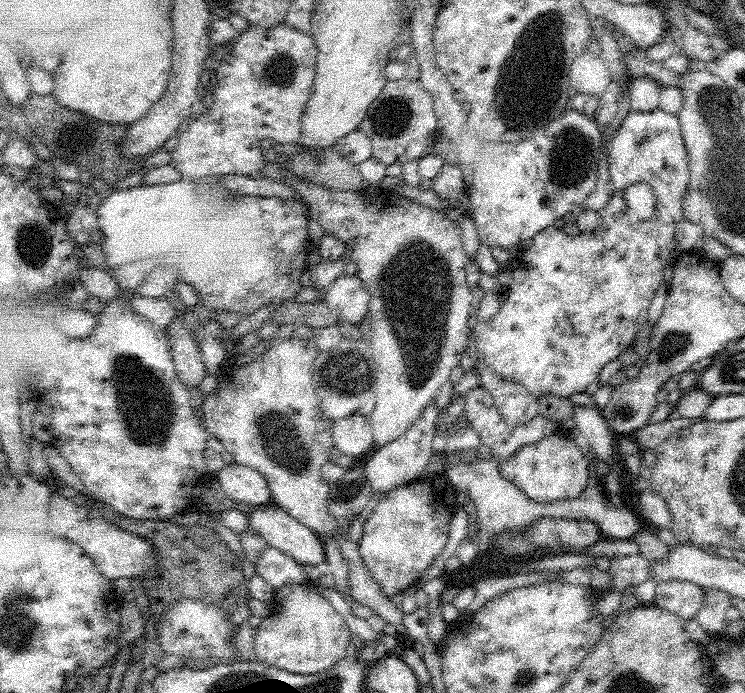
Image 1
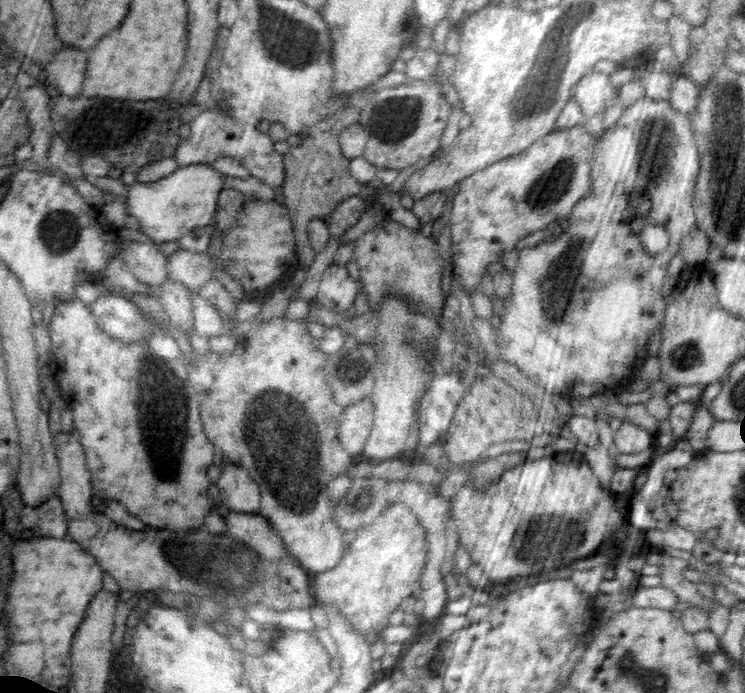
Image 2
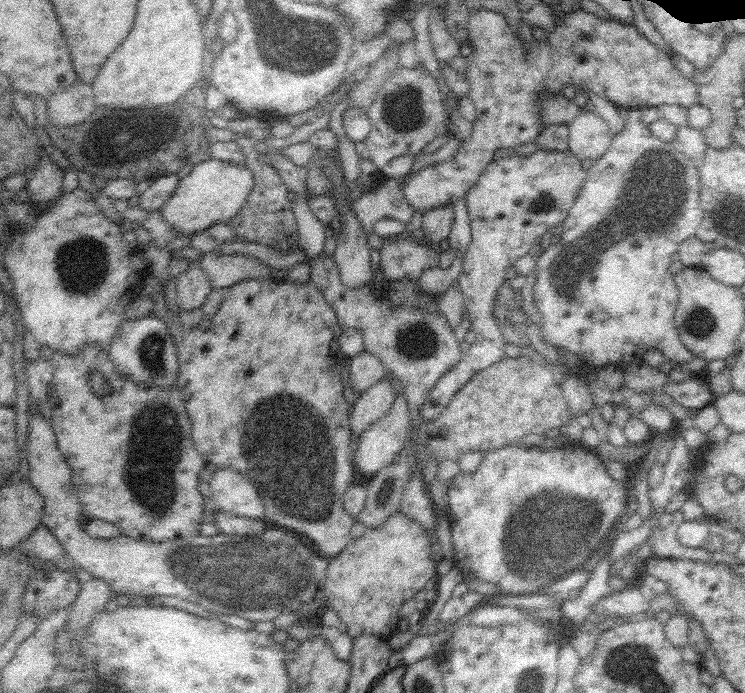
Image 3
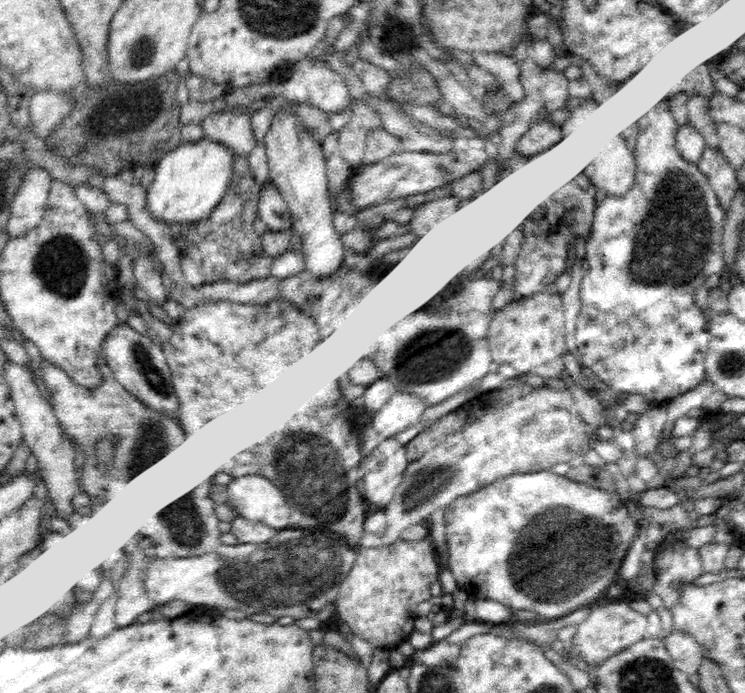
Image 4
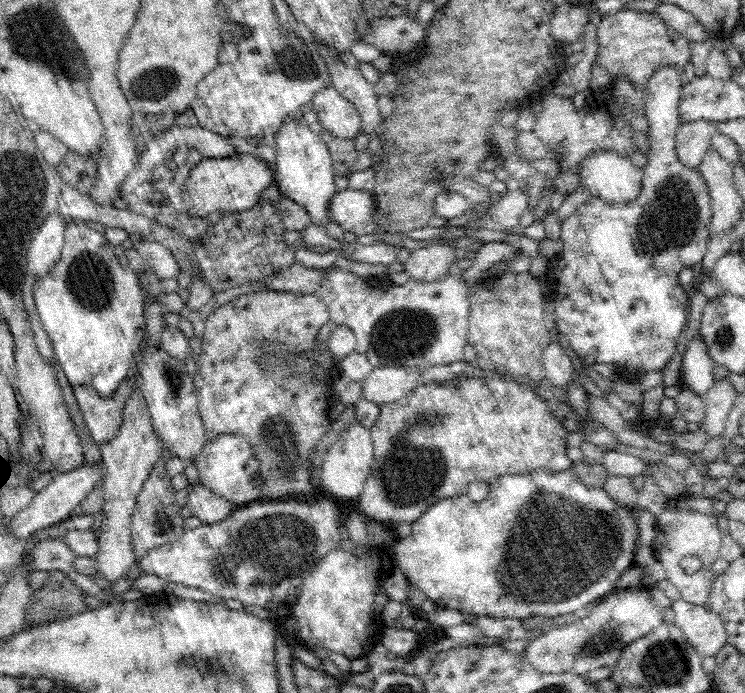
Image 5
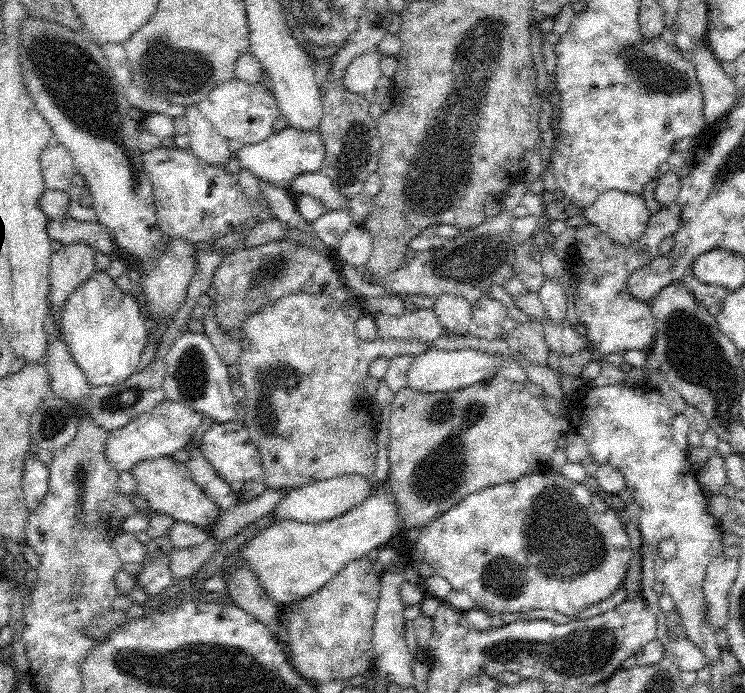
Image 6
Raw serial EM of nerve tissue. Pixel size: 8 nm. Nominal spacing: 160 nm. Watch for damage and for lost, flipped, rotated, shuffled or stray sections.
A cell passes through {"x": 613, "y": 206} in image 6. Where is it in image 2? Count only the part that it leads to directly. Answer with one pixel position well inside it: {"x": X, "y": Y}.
{"x": 596, "y": 93}

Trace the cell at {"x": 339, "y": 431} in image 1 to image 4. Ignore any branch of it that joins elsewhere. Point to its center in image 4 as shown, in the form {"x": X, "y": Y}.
{"x": 400, "y": 412}

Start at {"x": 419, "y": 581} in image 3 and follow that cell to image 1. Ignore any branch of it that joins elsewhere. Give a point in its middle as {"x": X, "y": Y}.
{"x": 410, "y": 526}

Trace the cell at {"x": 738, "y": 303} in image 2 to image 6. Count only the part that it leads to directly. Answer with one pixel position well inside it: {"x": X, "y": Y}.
{"x": 719, "y": 267}

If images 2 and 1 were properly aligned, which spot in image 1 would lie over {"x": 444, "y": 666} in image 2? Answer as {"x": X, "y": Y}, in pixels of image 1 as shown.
{"x": 446, "y": 667}

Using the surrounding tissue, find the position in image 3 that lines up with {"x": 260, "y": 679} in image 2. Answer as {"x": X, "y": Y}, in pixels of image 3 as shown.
{"x": 276, "y": 673}

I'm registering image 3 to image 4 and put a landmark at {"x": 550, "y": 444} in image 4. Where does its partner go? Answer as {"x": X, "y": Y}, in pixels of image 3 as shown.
{"x": 538, "y": 419}

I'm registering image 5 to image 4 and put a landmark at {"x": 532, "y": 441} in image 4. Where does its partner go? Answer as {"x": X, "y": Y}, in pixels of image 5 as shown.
{"x": 512, "y": 430}

